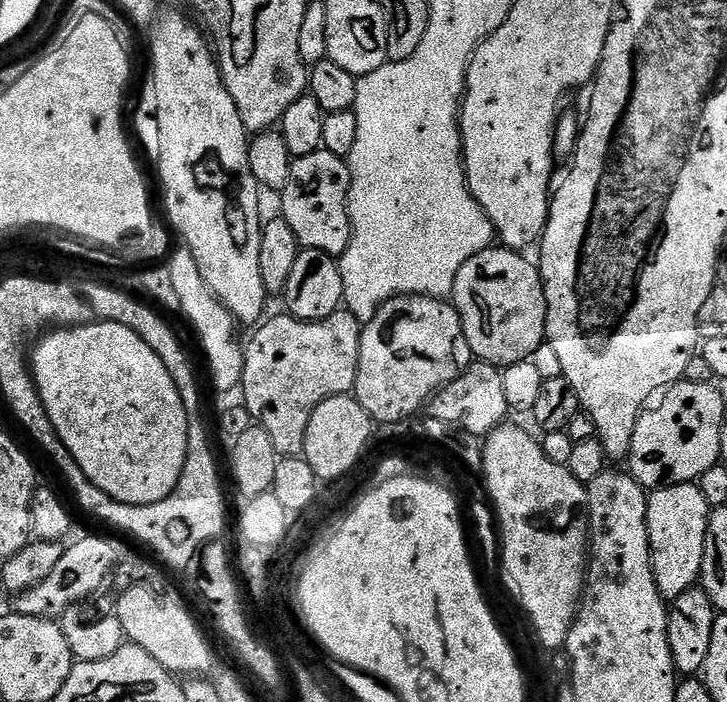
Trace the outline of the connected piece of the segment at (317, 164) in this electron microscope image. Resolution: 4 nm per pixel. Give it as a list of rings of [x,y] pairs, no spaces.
[[[323,150],[293,159],[290,178],[282,193],[282,219],[294,230],[301,249],[309,248],[339,258],[352,237],[352,223],[348,217],[350,170],[343,156]]]

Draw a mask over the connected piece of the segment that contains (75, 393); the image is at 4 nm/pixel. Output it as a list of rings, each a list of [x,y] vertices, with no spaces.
[[[100,320],[90,324],[80,324],[77,328],[58,328],[49,331],[35,341],[30,352],[30,367],[32,379],[35,380],[36,389],[42,398],[42,406],[58,438],[64,443],[66,450],[70,450],[74,462],[78,462],[82,474],[86,474],[86,478],[90,478],[90,482],[94,482],[98,490],[110,494],[110,498],[123,504],[162,502],[162,498],[166,498],[175,490],[182,478],[182,470],[188,453],[188,411],[178,394],[178,386],[174,386],[174,378],[170,378],[170,370],[166,370],[162,358],[158,358],[158,354],[154,354],[154,350],[150,350],[150,346],[146,346],[146,342],[142,342],[142,338],[134,334],[134,330],[126,326],[118,326],[118,322]]]

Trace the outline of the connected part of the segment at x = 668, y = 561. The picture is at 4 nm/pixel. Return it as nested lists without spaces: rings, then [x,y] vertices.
[[[699,483],[666,484],[663,488],[653,488],[648,492],[646,526],[650,542],[650,562],[654,570],[654,582],[664,595],[665,601],[677,600],[686,590],[697,587],[702,570],[702,550],[706,550],[706,526],[709,514],[706,497],[702,495]]]

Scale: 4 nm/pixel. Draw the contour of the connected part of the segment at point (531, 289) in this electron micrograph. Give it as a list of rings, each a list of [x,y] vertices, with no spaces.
[[[493,246],[474,254],[462,270],[458,270],[458,278],[454,282],[454,290],[450,297],[462,322],[462,330],[466,334],[466,342],[470,346],[473,357],[477,361],[497,366],[531,361],[534,350],[546,342],[546,294],[544,280],[535,263],[527,260],[527,255],[503,246]]]

